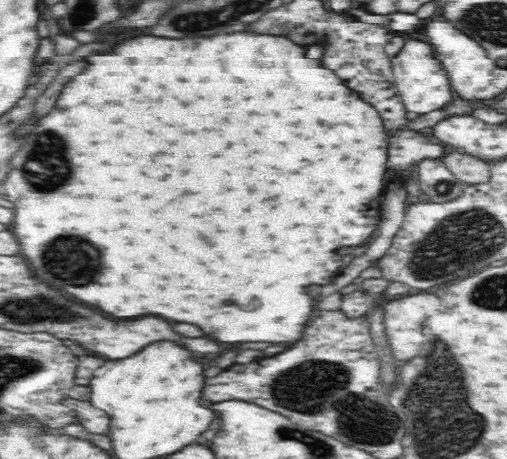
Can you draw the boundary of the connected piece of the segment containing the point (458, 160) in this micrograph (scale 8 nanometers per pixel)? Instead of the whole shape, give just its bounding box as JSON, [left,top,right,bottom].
[443,153,491,183]

